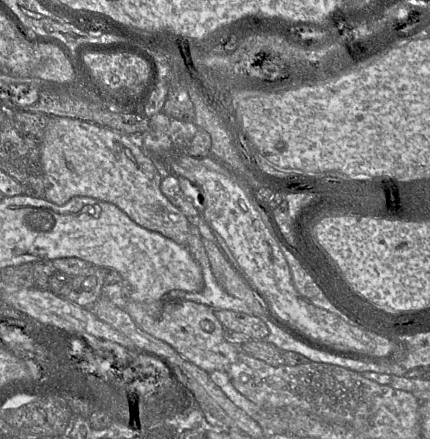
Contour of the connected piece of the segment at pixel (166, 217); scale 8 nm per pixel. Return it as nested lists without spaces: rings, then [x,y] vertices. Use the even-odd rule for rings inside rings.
[[[49,116],[40,141],[44,199],[64,205],[76,196],[112,203],[139,226],[188,247],[190,220],[161,192],[162,175],[135,137],[77,118]]]

